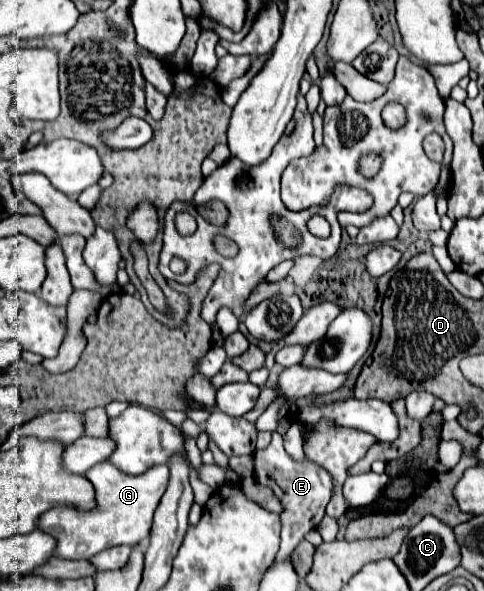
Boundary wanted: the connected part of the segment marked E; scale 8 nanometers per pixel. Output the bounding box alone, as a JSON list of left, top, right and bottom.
[255,435,331,559]

